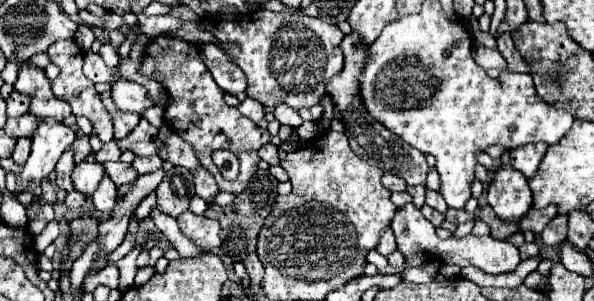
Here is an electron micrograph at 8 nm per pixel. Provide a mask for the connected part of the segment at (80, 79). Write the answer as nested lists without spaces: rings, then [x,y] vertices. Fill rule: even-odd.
[[[59,39],[55,41],[49,49],[47,49],[47,55],[51,59],[51,63],[55,63],[61,73],[59,77],[53,81],[53,93],[57,99],[61,101],[67,101],[71,107],[73,107],[73,115],[77,117],[87,117],[93,125],[93,133],[103,141],[103,143],[109,143],[113,137],[113,123],[111,123],[111,117],[107,115],[103,103],[101,103],[101,95],[95,91],[95,83],[91,79],[87,79],[81,71],[83,67],[83,51],[81,47],[75,43],[75,39]]]

